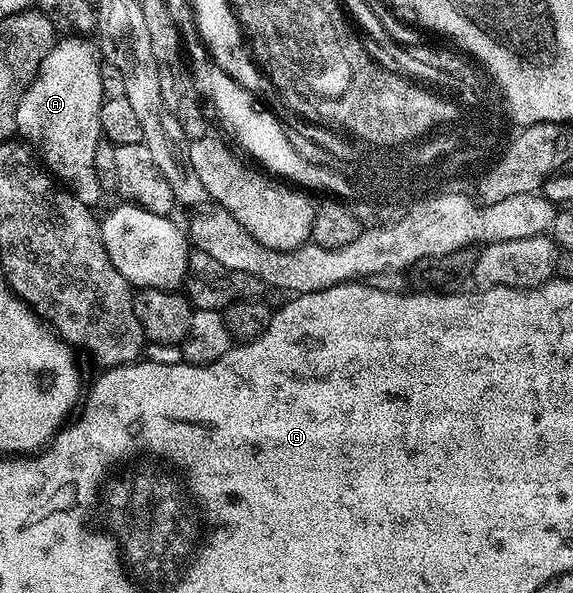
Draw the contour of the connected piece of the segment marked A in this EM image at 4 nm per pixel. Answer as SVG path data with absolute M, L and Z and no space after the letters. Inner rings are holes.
M66 36L59 39L53 51L46 57L36 78L30 83L16 112L17 135L37 153L41 163L65 185L74 197L91 206L97 205L97 200L103 199L104 196L100 182L96 178L94 165L96 146L98 141L103 139L98 117L104 99L100 90L99 63L99 49L89 39L78 36Z

